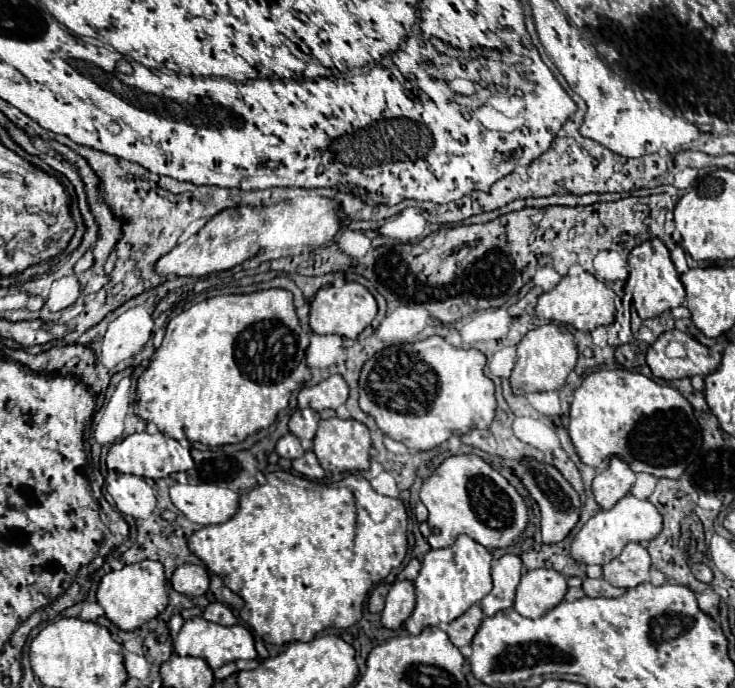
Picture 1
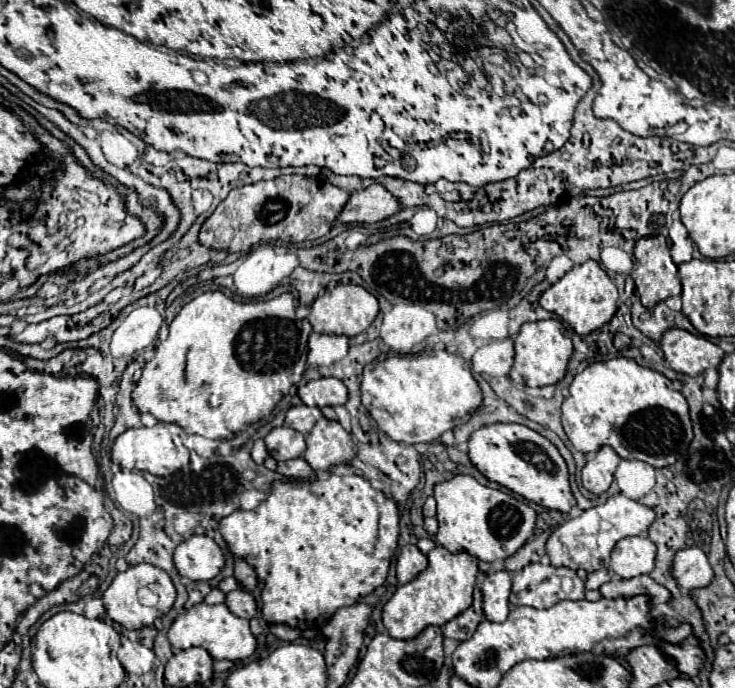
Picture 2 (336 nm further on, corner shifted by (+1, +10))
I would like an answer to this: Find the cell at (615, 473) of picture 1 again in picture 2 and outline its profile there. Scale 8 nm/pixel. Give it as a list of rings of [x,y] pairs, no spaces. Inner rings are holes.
[[[611,446],[599,448],[595,452],[595,456],[581,470],[583,486],[589,492],[599,496],[601,492],[605,492],[611,486],[613,474],[615,474],[615,468],[619,466],[619,462],[621,462],[621,458],[617,456],[617,452]]]

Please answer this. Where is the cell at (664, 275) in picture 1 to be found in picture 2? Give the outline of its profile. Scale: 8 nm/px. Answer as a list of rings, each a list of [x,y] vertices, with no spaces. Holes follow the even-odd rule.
[[[649,236],[637,240],[635,266],[631,276],[645,308],[653,308],[657,302],[681,294],[677,266],[671,260],[665,236]]]

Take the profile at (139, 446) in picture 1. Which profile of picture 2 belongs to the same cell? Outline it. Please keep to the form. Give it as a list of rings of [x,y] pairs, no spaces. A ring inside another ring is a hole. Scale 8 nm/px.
[[[157,422],[153,428],[145,428],[145,426],[131,428],[131,430],[125,430],[121,436],[117,436],[113,450],[111,450],[111,460],[115,464],[119,464],[121,468],[143,470],[143,472],[151,472],[155,476],[169,476],[169,474],[189,466],[189,448],[185,446],[183,438],[185,438],[185,434],[183,434],[181,426],[177,426],[177,424]]]

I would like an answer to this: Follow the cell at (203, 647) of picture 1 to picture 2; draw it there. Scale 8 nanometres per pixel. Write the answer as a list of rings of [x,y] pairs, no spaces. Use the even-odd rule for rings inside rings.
[[[195,604],[193,608],[189,608],[185,614],[177,616],[175,622],[169,628],[169,642],[175,648],[191,648],[191,646],[201,646],[205,648],[215,660],[245,660],[249,658],[255,648],[255,636],[249,630],[249,620],[245,618],[237,618],[235,614],[231,614],[231,610],[225,604]]]

